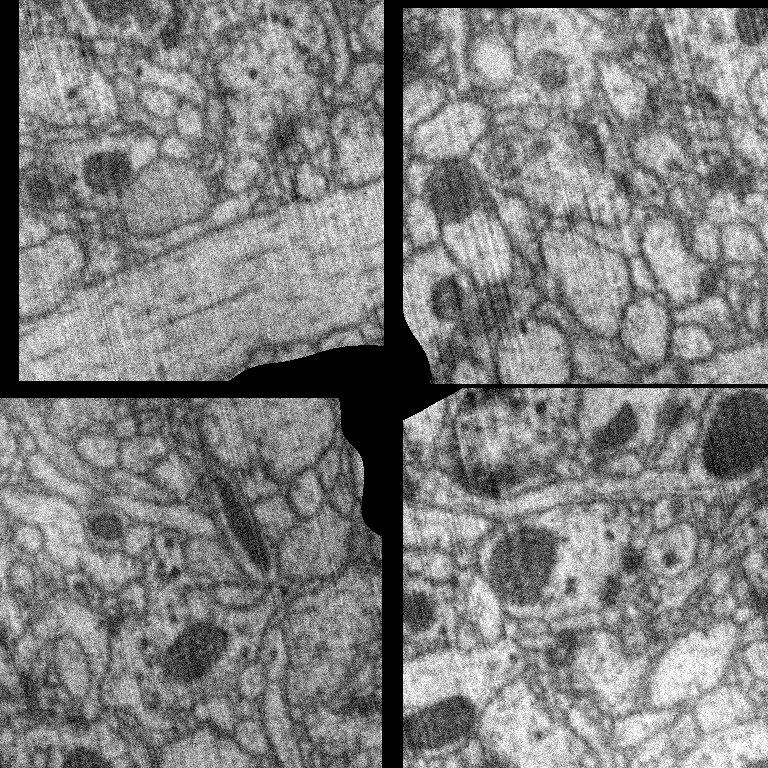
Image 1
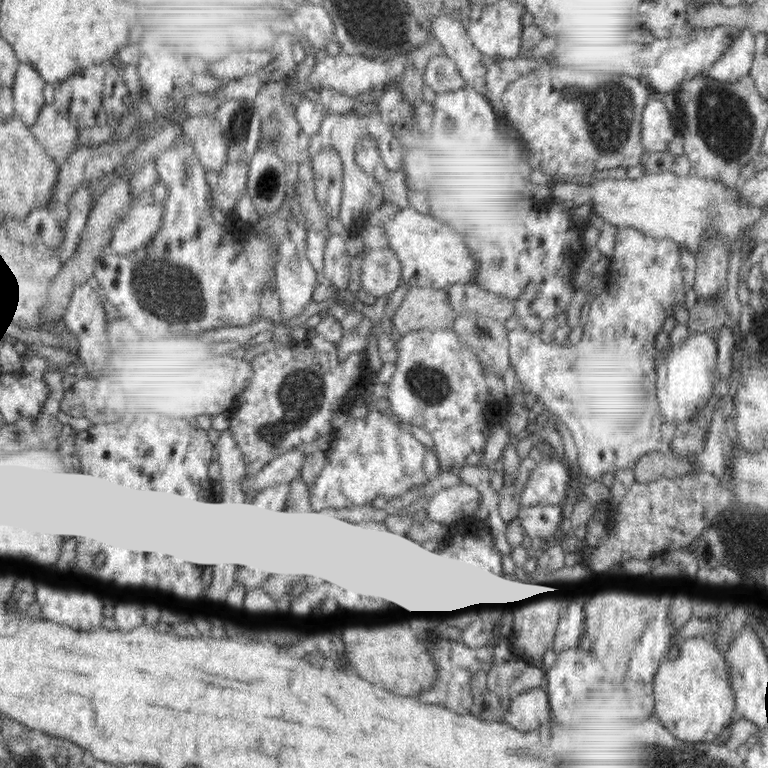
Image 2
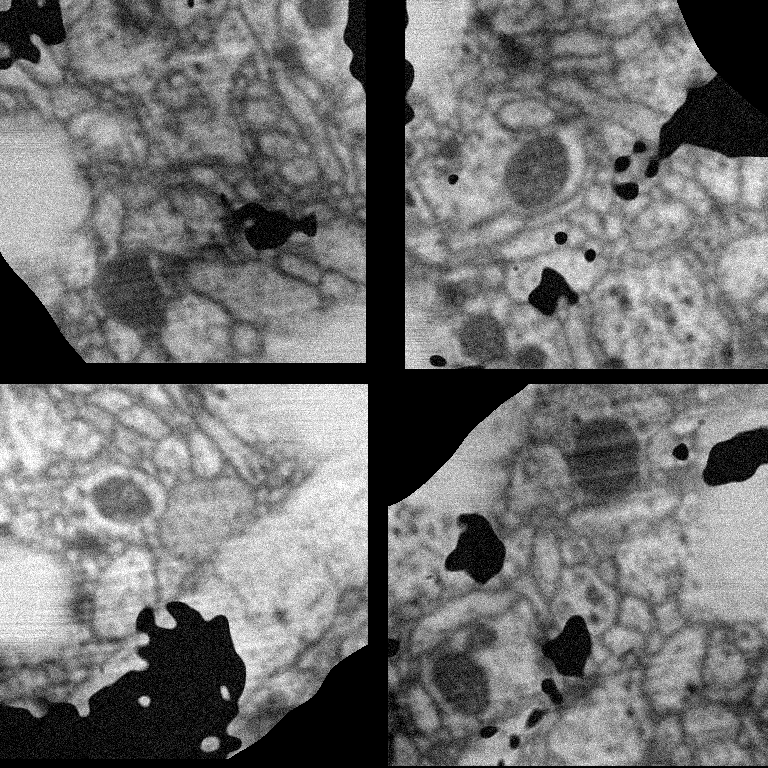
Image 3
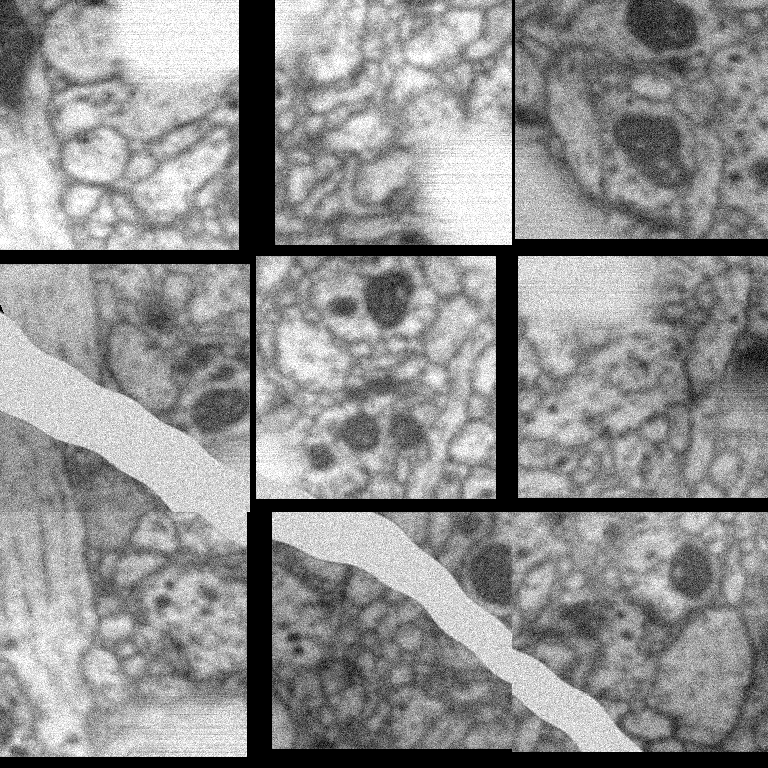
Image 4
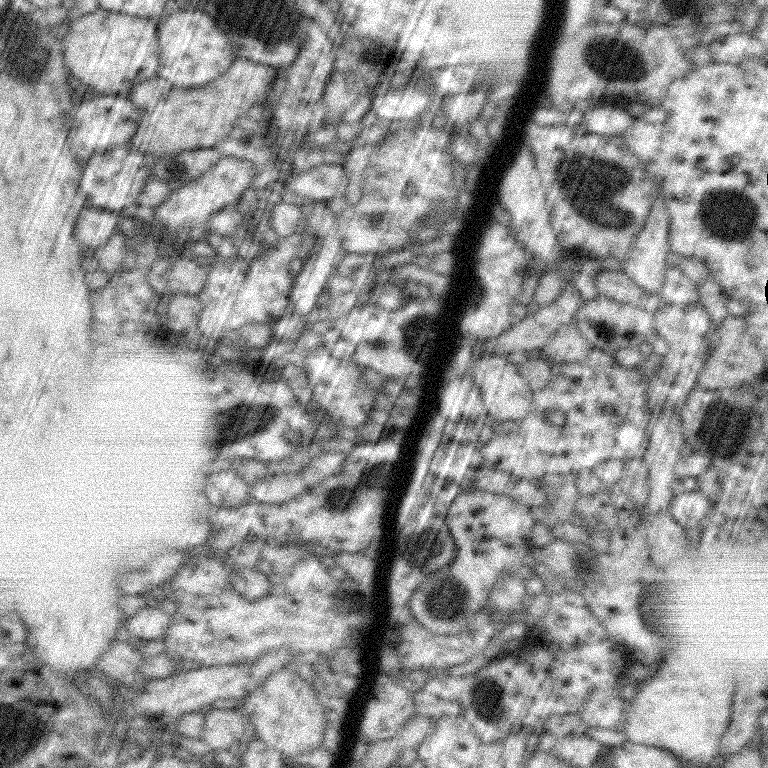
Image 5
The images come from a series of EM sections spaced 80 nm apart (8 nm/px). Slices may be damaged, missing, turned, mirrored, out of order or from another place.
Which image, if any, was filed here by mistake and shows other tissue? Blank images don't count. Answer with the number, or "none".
none

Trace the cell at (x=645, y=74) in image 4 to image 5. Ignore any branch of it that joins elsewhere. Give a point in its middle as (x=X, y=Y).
(x=610, y=120)

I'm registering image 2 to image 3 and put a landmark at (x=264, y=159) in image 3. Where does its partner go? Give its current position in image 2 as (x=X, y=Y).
(x=567, y=493)

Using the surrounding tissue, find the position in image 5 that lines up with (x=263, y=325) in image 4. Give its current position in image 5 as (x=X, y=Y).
(x=288, y=357)

